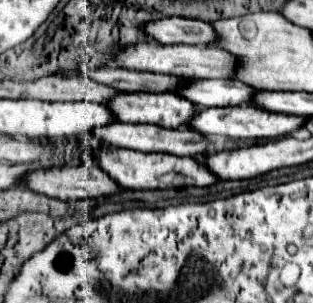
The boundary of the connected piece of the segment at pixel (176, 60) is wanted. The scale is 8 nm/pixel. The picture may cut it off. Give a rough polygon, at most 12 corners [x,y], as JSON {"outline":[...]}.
{"outline":[[136,44],[128,70],[232,78],[238,60],[216,46]]}

